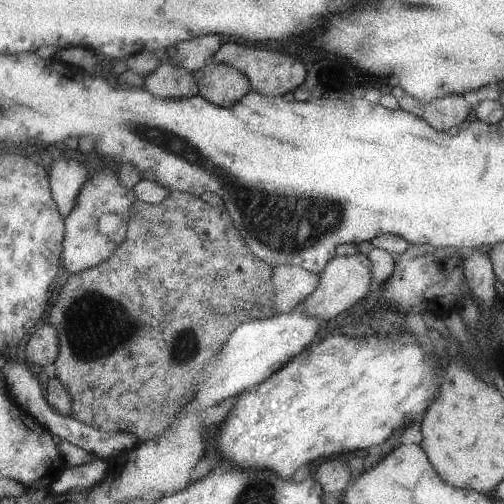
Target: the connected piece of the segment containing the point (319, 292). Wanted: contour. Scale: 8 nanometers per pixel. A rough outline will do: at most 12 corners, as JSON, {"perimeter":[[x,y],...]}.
{"perimeter":[[365,252],[337,255],[307,296],[305,312],[325,322],[375,286]]}

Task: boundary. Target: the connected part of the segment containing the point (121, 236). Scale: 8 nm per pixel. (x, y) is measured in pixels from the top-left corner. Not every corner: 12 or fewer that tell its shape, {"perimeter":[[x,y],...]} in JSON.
{"perimeter":[[105,168],[66,218],[62,266],[76,275],[127,238],[137,200]]}

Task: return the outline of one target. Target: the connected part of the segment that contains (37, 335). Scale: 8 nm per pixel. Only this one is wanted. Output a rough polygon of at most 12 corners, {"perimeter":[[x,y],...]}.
{"perimeter":[[48,321],[31,335],[27,362],[47,366],[60,353],[58,327]]}

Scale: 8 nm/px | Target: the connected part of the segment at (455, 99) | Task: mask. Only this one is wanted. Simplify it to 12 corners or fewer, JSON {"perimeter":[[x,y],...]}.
{"perimeter":[[397,88],[401,109],[449,131],[473,110],[462,95],[421,102]]}

